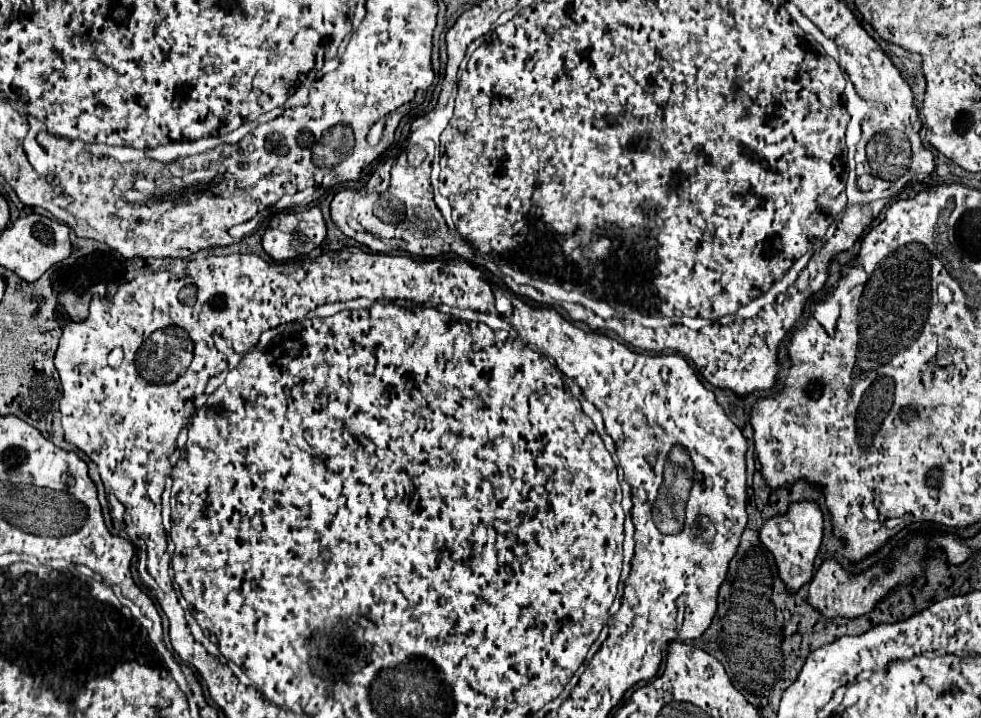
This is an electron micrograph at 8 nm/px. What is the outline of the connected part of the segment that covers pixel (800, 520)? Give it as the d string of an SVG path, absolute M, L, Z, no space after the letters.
M814 502L792 504L784 516L774 516L760 530L760 544L772 554L780 580L790 594L796 594L814 576L814 558L822 542L822 512Z

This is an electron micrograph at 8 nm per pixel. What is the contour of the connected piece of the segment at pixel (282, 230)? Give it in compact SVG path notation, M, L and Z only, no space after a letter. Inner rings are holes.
M312 206L310 210L292 210L292 212L274 212L268 220L268 228L262 236L262 248L264 252L276 260L276 262L288 262L296 256L304 256L312 252L316 246L322 244L326 238L326 224L322 218L322 212L318 206Z

